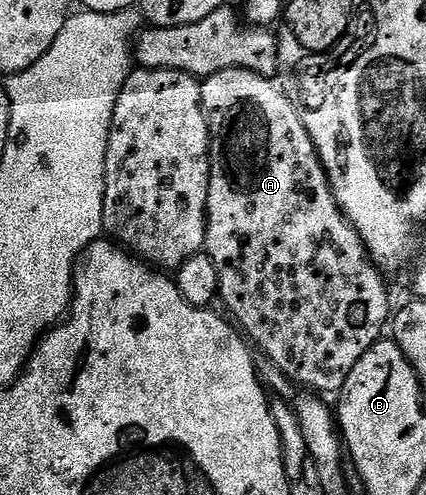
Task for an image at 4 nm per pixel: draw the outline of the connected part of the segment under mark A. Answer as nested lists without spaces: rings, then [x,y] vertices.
[[[228,68],[227,70],[219,70],[219,74],[211,74],[210,76],[204,77],[203,83],[201,85],[201,101],[205,106],[205,115],[209,117],[209,130],[211,133],[211,144],[215,152],[215,159],[213,160],[213,178],[209,182],[209,232],[205,235],[205,246],[204,251],[208,253],[208,256],[214,260],[214,264],[218,270],[218,286],[219,300],[220,303],[223,302],[229,307],[228,315],[232,317],[235,321],[236,327],[240,329],[242,333],[256,347],[259,349],[261,347],[261,352],[286,376],[289,380],[294,380],[297,384],[302,384],[302,389],[312,390],[317,394],[326,394],[325,392],[333,392],[332,394],[340,393],[343,382],[347,382],[347,374],[351,374],[351,370],[355,370],[355,362],[359,362],[359,358],[363,358],[363,354],[367,354],[367,350],[373,344],[377,343],[378,340],[382,339],[384,330],[386,331],[387,325],[391,320],[391,308],[389,312],[389,288],[385,285],[386,277],[383,275],[380,268],[374,264],[371,257],[369,257],[369,251],[365,249],[365,244],[359,238],[357,231],[353,229],[353,224],[344,214],[341,213],[340,208],[337,206],[337,200],[333,197],[333,188],[329,185],[329,179],[325,173],[325,167],[321,165],[321,158],[317,153],[317,147],[307,126],[303,122],[301,117],[301,111],[298,110],[297,105],[293,103],[293,99],[289,97],[288,91],[280,83],[277,85],[278,81],[276,79],[270,78],[268,76],[260,76],[258,72],[252,72],[246,68]]]

